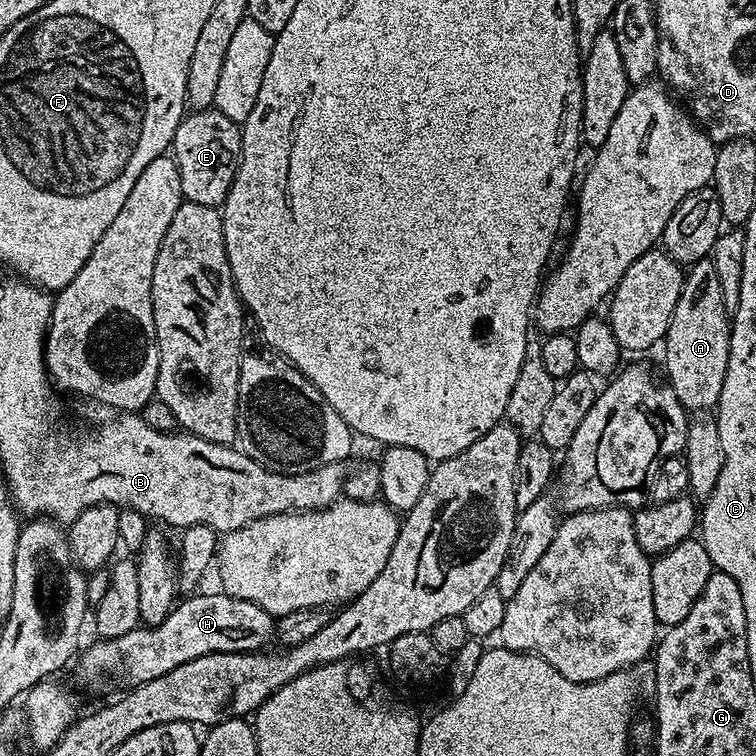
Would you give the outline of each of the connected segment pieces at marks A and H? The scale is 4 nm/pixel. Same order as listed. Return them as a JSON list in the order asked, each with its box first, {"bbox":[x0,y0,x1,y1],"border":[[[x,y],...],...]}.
[{"bbox":[664,258,732,414],"border":[[[711,258],[699,260],[685,271],[682,294],[678,294],[678,306],[674,306],[674,318],[664,335],[664,372],[666,383],[678,394],[685,412],[704,414],[715,409],[722,394],[722,382],[726,382],[726,366],[730,362],[730,334],[732,325],[726,306],[722,306],[722,286],[718,282],[718,270],[714,270]]]},{"bbox":[74,590,274,692],"border":[[[223,590],[215,591],[185,595],[172,609],[166,622],[155,626],[137,626],[117,640],[97,639],[96,644],[88,649],[85,647],[74,664],[75,687],[98,692],[116,683],[127,690],[154,678],[162,678],[162,674],[170,674],[174,666],[202,658],[202,654],[261,651],[267,645],[264,643],[273,639],[274,617],[254,602],[234,598]]]}]

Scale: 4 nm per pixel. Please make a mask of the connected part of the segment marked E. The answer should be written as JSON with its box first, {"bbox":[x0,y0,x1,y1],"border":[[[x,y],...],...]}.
{"bbox":[172,108,241,207],"border":[[[215,108],[199,109],[185,115],[172,140],[172,157],[179,168],[185,199],[192,204],[221,207],[233,184],[241,156],[241,125],[236,124]]]}

